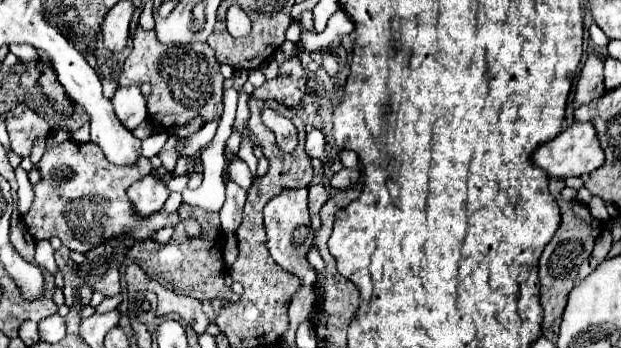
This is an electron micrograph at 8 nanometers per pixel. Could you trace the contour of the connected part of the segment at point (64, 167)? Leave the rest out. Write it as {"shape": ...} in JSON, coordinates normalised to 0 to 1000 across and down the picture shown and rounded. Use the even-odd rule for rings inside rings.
{"shape":[[[110,399],[90,417],[90,428],[71,440],[61,468],[68,514],[55,532],[55,578],[48,606],[39,618],[45,670],[58,693],[93,681],[110,716],[138,727],[177,681],[206,675],[213,687],[235,687],[248,681],[248,670],[261,652],[283,647],[291,635],[287,612],[267,618],[258,606],[235,624],[235,641],[216,618],[203,543],[213,520],[232,509],[232,486],[235,503],[242,503],[245,474],[238,457],[222,457],[216,474],[184,474],[171,463],[171,445],[151,411],[119,411]],[[155,583],[161,606],[155,606]]]}

